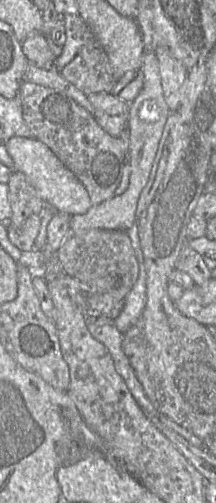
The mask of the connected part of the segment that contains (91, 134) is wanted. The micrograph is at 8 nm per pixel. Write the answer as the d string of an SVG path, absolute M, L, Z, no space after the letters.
M23 82L19 96L24 121L33 137L47 145L78 178L86 188L92 205L115 196L126 165L126 149L122 140L110 136L86 109L62 92L32 82Z

